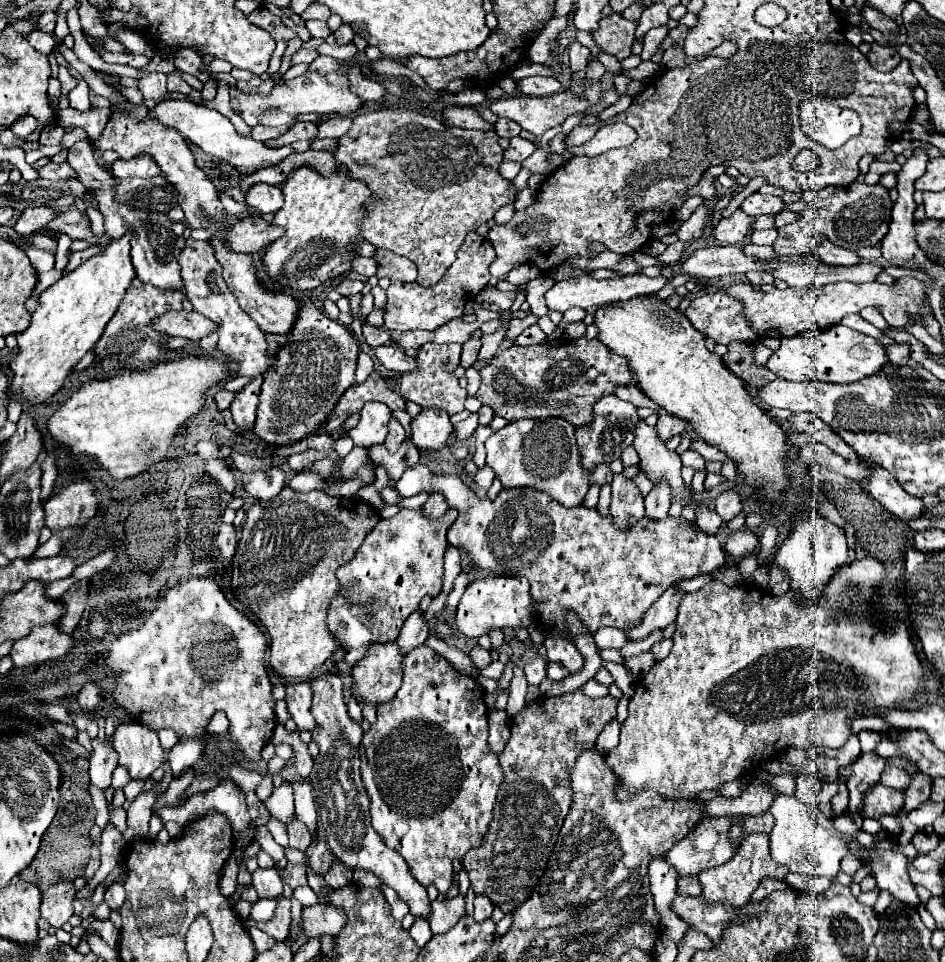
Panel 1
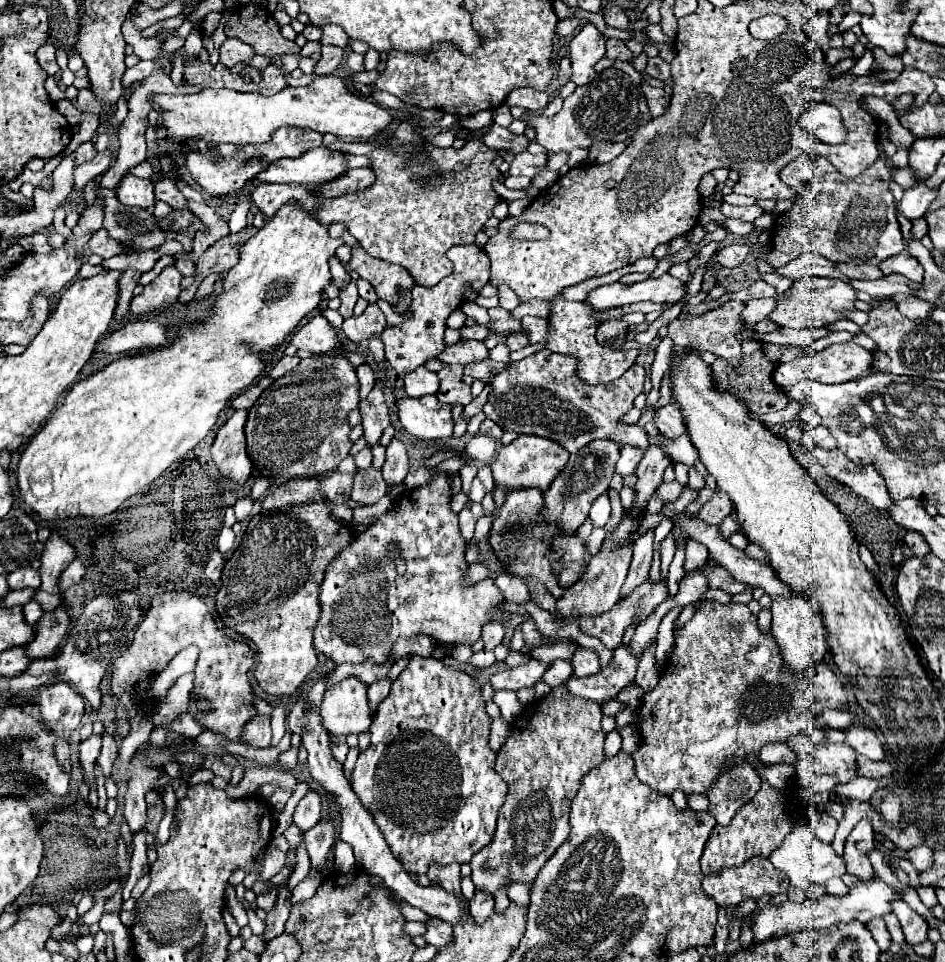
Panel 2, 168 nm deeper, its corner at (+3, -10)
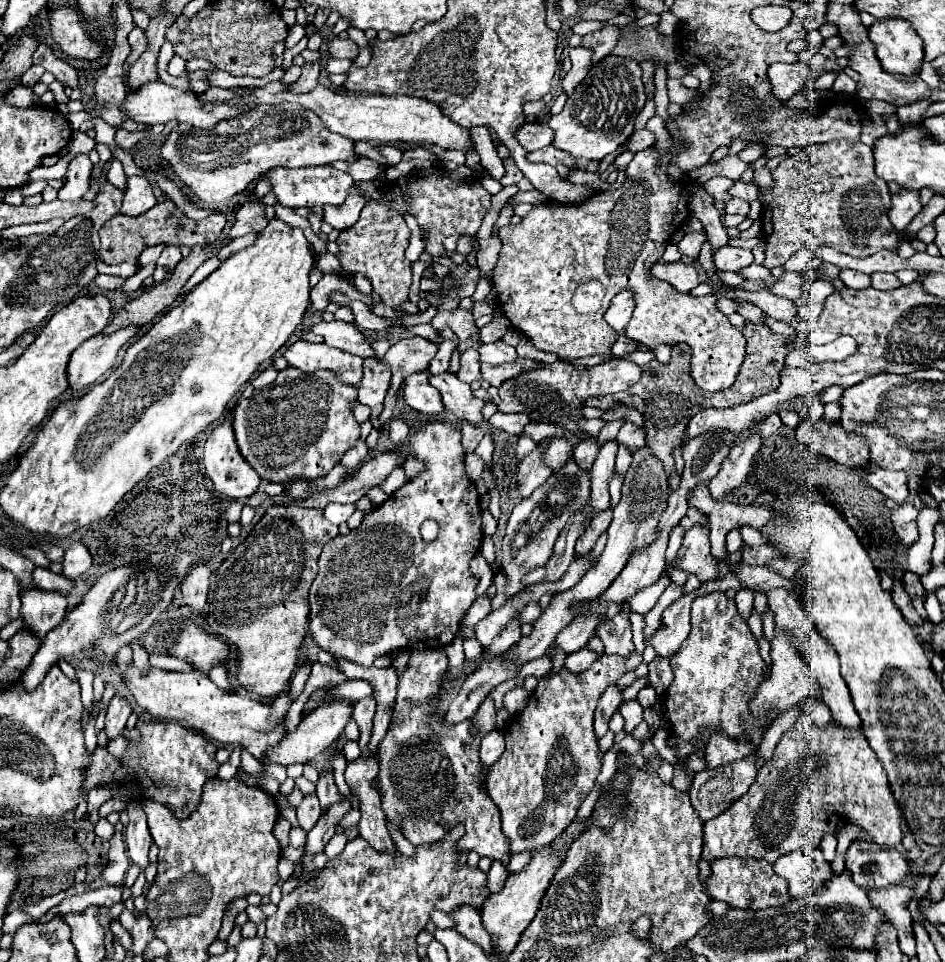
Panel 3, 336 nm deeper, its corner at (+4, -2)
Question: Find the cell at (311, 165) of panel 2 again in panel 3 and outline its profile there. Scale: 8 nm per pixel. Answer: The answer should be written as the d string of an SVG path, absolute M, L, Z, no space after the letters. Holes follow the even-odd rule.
M359 158L351 164L349 162L335 162L333 166L341 172L351 174L355 182L375 182L381 172L381 164L375 160L369 160L369 158Z

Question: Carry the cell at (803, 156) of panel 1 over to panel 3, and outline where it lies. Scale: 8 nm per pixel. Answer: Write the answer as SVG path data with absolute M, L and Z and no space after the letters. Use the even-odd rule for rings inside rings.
M831 140L825 144L811 144L799 154L789 156L773 170L775 188L767 194L759 194L759 202L763 202L763 216L761 216L761 230L767 238L765 250L765 268L783 266L799 248L817 250L819 246L831 246L843 254L853 258L867 258L879 250L895 248L897 230L889 222L889 208L891 208L891 194L887 182L883 182L873 168L873 152L859 140Z

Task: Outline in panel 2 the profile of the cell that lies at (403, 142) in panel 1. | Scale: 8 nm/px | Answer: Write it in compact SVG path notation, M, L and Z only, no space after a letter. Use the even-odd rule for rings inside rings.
M398 122L394 132L382 140L368 154L368 158L370 168L376 174L374 184L360 192L324 200L322 208L316 212L316 218L324 224L342 222L370 256L402 264L406 270L410 270L416 284L430 288L452 272L452 264L446 258L446 252L452 246L472 244L484 222L492 216L492 208L500 202L500 196L492 188L492 182L500 176L498 168L494 166L498 152L482 144L478 138L466 138L464 148L460 150L454 146L438 148L424 140L408 122Z

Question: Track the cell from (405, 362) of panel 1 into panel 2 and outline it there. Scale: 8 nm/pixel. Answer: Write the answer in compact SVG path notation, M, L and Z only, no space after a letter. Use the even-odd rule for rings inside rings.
M416 368L402 376L406 396L420 398L426 394L434 394L438 390L438 376L426 368Z

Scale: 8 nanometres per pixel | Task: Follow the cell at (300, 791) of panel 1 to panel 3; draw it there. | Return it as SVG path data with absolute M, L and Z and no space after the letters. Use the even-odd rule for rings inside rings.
M315 794L305 796L305 800L297 806L297 822L303 830L311 830L315 826L315 820L319 820L321 816L321 806Z

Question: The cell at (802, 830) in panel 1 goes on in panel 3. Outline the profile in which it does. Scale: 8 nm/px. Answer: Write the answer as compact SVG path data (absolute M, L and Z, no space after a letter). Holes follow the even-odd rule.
M819 848L785 854L777 858L777 862L773 864L773 870L777 876L787 880L789 896L793 900L815 892L833 876L831 866L825 862Z

